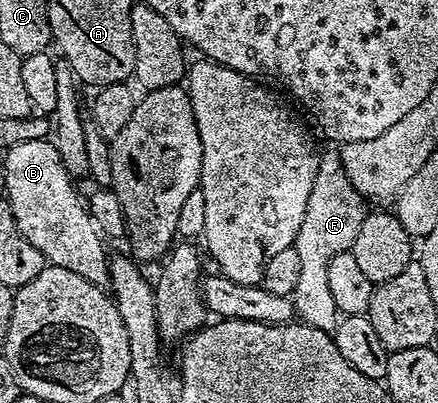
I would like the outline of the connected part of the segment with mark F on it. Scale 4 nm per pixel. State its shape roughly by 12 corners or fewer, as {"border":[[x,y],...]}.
{"border":[[338,150],[320,154],[297,229],[298,322],[341,318],[329,261],[351,250],[369,213]]}

